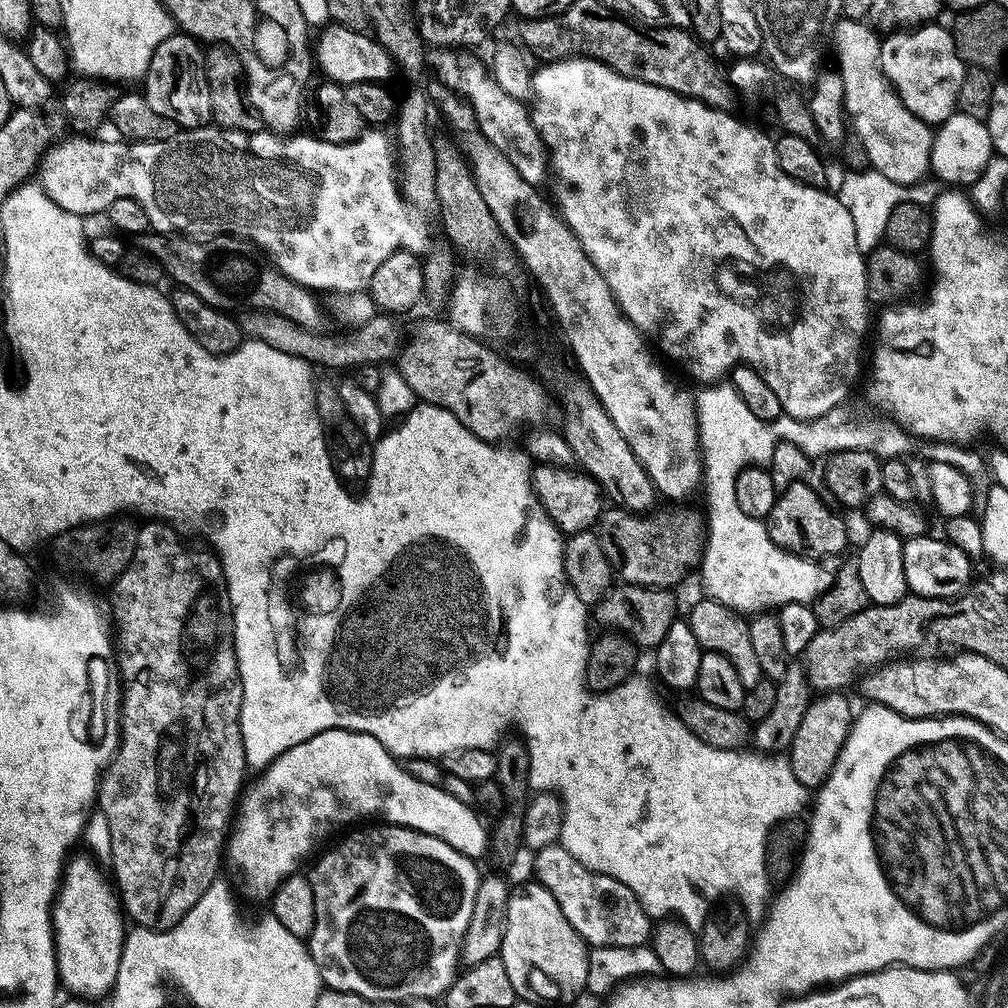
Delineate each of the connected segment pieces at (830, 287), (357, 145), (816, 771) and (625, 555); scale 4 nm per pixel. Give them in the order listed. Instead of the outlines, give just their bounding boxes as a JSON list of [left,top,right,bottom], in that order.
[[530,56,870,420],[38,126,428,294],[786,690,854,790],[598,506,706,589]]

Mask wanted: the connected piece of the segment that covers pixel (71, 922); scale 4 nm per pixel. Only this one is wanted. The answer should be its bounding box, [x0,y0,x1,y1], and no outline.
[52,855,126,1000]

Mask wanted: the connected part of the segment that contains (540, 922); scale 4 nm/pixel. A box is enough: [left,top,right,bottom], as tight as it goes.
[499,882,589,1006]

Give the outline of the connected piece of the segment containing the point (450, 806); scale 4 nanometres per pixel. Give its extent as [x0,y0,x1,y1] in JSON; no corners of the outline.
[226,728,490,901]

